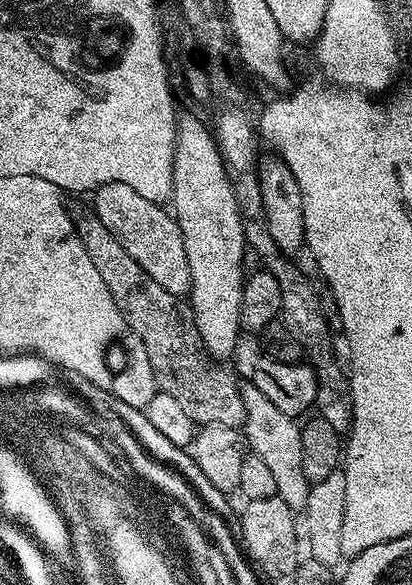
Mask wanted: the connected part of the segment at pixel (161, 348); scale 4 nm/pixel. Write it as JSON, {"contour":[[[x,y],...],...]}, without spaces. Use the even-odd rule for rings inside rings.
{"contour":[[[87,212],[73,222],[74,233],[85,244],[89,260],[97,267],[109,296],[121,308],[126,329],[132,334],[141,336],[145,352],[153,363],[153,376],[162,393],[173,396],[177,405],[199,426],[224,426],[225,428],[242,427],[245,420],[245,404],[241,400],[241,382],[235,379],[233,371],[222,361],[216,360],[207,353],[197,332],[193,312],[186,301],[176,295],[165,292],[153,276],[146,274],[117,244],[113,232],[101,224],[94,212]]]}

